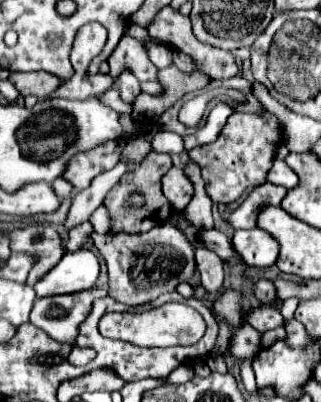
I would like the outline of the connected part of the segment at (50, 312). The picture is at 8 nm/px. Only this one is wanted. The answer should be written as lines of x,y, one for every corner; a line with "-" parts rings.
95,287
69,295
35,299
35,305
31,309
31,323
43,329
51,339
75,345
79,325
85,321
85,315
89,315
93,301
105,295
105,289

